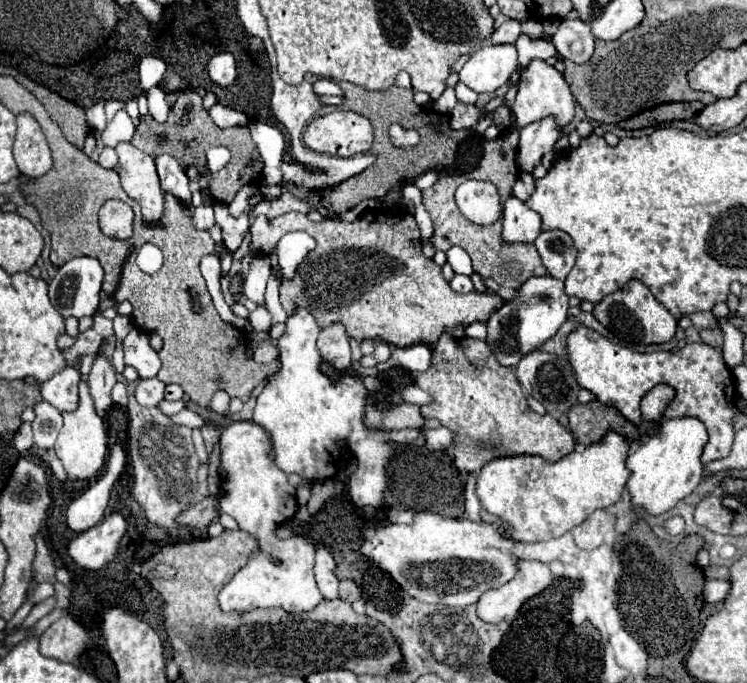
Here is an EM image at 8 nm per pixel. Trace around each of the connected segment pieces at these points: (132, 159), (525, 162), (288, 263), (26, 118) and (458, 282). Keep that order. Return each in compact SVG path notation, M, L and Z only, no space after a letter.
M119 143L115 151L119 155L117 173L125 193L141 205L141 213L147 223L157 223L163 217L163 191L153 157L131 143Z
M545 117L521 129L521 139L517 145L517 167L521 173L531 173L547 151L553 151L561 131L553 117Z
M305 231L285 233L281 237L281 241L277 243L277 257L279 257L283 275L293 277L297 265L309 251L313 251L313 247L315 247L315 239L311 235L307 235Z
M17 115L17 137L13 155L19 173L27 177L41 177L53 167L45 135L31 115Z
M455 275L455 277L449 281L449 285L451 285L457 293L469 293L469 291L473 291L471 277L467 277L467 275Z

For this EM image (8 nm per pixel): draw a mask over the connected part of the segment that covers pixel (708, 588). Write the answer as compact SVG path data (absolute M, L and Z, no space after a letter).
M705 579L703 585L703 597L707 603L721 603L729 595L731 581L719 581L719 579Z

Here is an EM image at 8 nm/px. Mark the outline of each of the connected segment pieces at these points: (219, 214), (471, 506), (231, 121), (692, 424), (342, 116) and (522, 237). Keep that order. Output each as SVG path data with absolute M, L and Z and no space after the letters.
M217 203L217 205L215 205L215 219L217 219L217 223L221 225L225 247L227 247L231 253L235 253L235 251L239 249L239 245L243 243L247 231L249 231L249 217L243 213L239 219L233 219L233 217L227 213L227 205Z
M469 475L469 481L465 485L465 515L469 521L481 523L481 503L475 495L475 475Z
M215 103L209 109L209 115L211 115L213 123L217 127L221 127L221 129L225 129L225 127L237 127L237 125L247 125L249 123L249 119L247 119L245 113L235 111L231 107L225 107L225 105L219 105L219 103Z
M675 417L667 419L661 429L635 447L627 457L627 467L631 469L631 477L627 481L627 489L631 493L631 501L635 507L643 507L651 515L661 515L677 505L677 501L685 499L703 477L703 447L707 445L709 435L701 419L697 417Z
M336 110L314 118L303 135L305 143L319 153L353 157L373 145L373 125L367 117L352 111Z
M517 197L507 199L503 213L503 239L507 243L533 243L541 233L541 217L525 201Z

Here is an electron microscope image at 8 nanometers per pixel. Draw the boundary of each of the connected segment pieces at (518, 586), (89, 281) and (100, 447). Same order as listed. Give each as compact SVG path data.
M517 561L517 573L511 581L497 589L489 589L481 595L477 603L477 615L487 623L513 621L521 605L543 591L553 581L553 573L547 563L541 561Z
M73 257L67 263L63 263L57 269L57 275L51 279L49 283L49 299L53 303L53 307L57 307L57 311L63 317L85 317L85 315L95 315L95 311L99 309L99 293L101 293L101 283L103 283L103 267L95 257Z
M81 383L77 411L63 413L63 419L65 419L65 425L59 431L59 437L57 437L57 443L55 443L55 453L61 459L69 479L93 479L103 469L103 465L105 465L107 433L105 433L103 421L95 413L93 399L89 395L87 383Z

